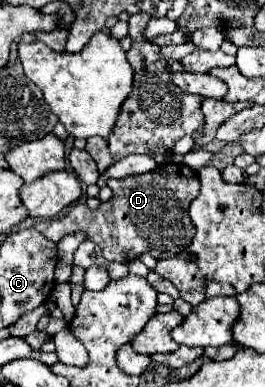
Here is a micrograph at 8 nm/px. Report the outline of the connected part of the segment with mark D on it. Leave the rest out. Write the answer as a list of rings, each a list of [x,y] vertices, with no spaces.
[[[169,163],[149,173],[109,179],[107,185],[113,191],[113,197],[97,209],[77,203],[63,217],[45,223],[41,221],[35,227],[55,243],[67,233],[83,231],[87,233],[87,239],[103,249],[105,259],[119,263],[129,263],[141,253],[151,253],[155,259],[171,259],[191,245],[195,225],[189,217],[189,203],[199,195],[199,177],[191,167]]]

